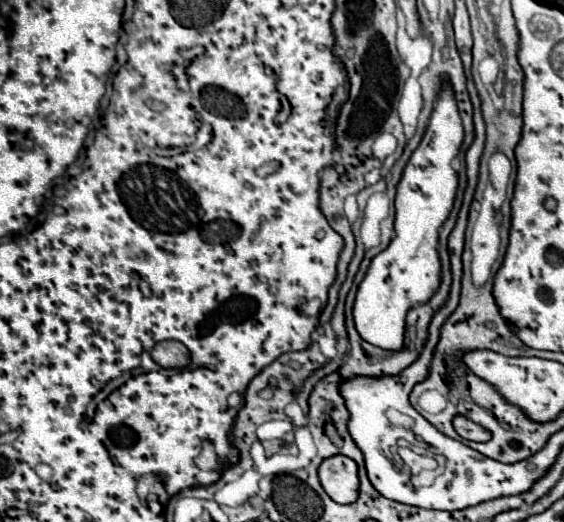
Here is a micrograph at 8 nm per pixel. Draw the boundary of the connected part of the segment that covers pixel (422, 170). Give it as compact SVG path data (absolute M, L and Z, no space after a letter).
M442 89L436 107L432 111L428 129L422 143L412 153L404 175L396 191L396 237L390 245L378 253L364 281L358 287L354 303L354 323L360 337L384 351L402 351L406 329L406 313L416 303L426 303L440 287L440 257L438 257L438 231L448 219L456 189L458 173L452 169L452 161L460 151L464 129L456 109L456 101L450 89Z

